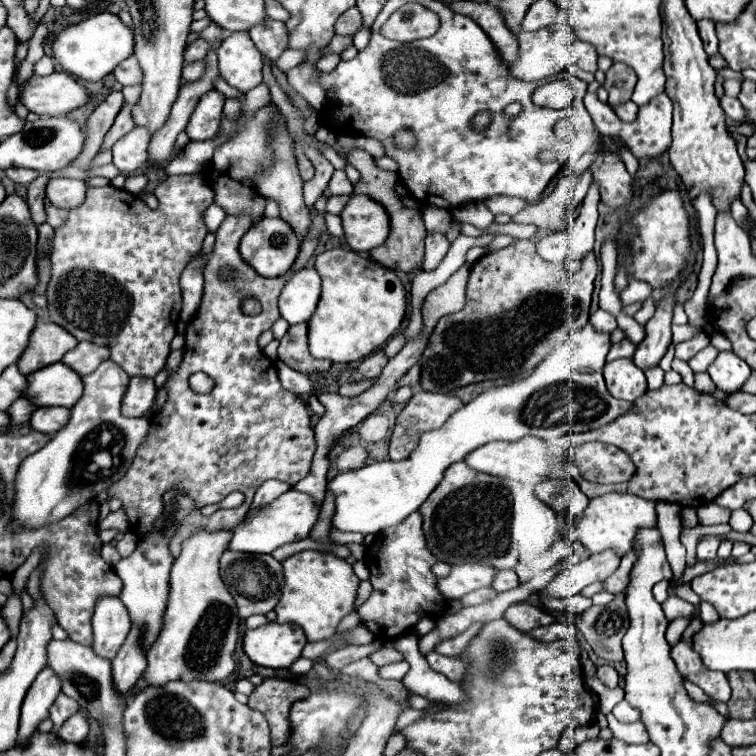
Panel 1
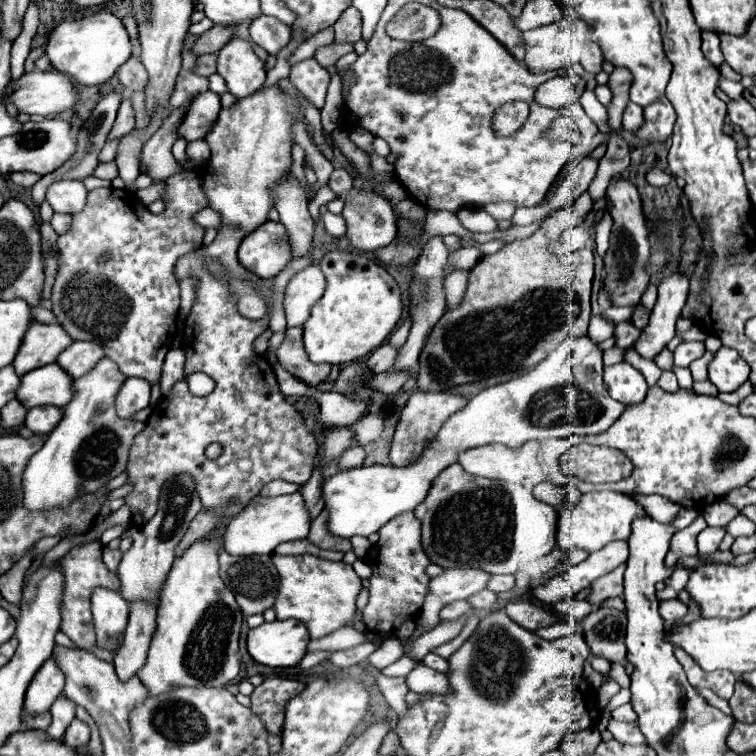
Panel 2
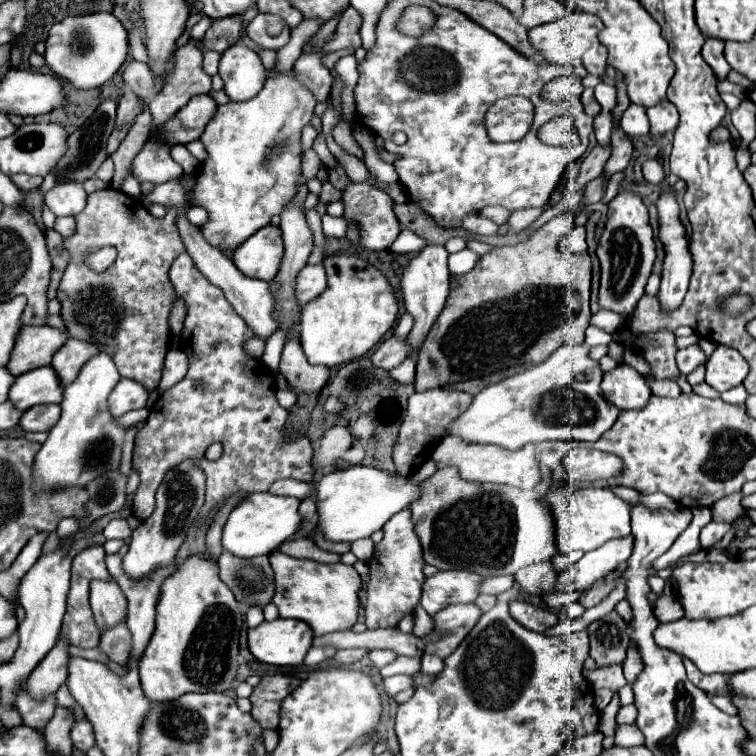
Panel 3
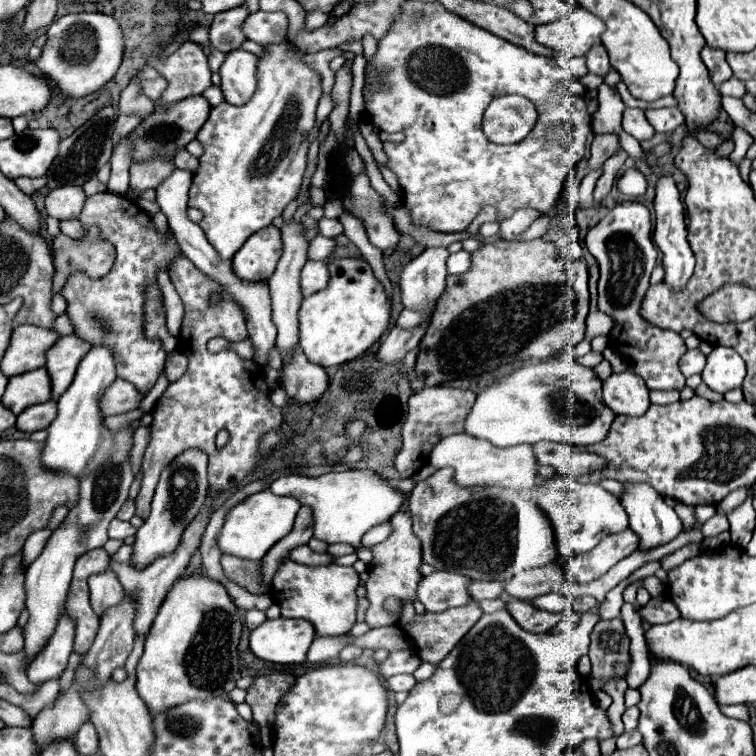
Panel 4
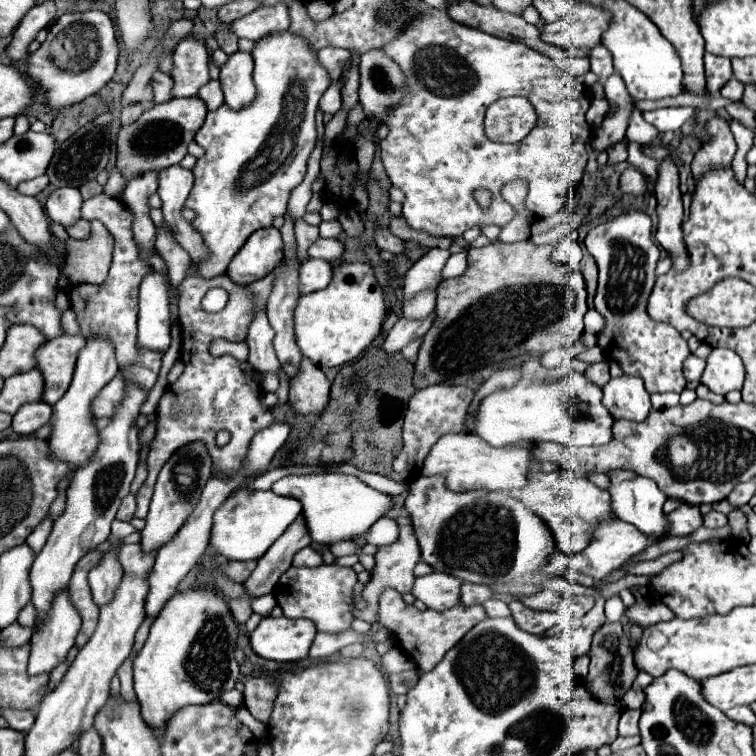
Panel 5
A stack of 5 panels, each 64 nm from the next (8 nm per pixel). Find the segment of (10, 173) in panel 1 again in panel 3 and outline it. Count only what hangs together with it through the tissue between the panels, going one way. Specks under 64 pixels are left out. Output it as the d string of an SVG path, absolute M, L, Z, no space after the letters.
M14 174L14 176L12 176L12 182L14 182L20 190L28 192L28 190L32 190L32 188L38 188L40 182L42 182L42 178L40 178L40 176L28 176L28 174Z

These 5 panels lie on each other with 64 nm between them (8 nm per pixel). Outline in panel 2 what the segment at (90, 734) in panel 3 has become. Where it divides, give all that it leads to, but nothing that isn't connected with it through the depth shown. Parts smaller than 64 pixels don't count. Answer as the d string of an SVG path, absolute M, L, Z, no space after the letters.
M74 718L70 722L70 726L66 728L64 732L64 744L72 746L72 748L80 748L80 746L86 746L90 740L90 728L86 722Z

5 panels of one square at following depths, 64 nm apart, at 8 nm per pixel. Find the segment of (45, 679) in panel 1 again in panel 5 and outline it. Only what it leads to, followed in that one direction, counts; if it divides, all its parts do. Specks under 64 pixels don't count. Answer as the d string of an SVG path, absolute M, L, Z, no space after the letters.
M68 592L56 594L48 620L36 628L32 636L32 652L28 662L28 674L50 674L74 646L80 630L80 614L68 600Z

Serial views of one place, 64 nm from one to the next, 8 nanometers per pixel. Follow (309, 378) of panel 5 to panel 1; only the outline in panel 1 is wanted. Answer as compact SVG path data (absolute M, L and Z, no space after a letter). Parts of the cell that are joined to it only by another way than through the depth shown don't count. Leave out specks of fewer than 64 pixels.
M300 322L296 326L290 326L288 334L280 340L278 358L288 364L294 370L300 370L304 374L318 374L322 370L328 370L332 362L318 360L308 350L308 324Z

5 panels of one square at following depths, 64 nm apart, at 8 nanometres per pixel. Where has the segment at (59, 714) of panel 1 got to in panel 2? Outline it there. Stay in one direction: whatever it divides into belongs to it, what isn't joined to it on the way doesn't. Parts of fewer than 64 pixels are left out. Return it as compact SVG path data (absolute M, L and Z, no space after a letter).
M58 696L56 702L50 706L50 714L52 714L52 724L46 730L52 738L62 740L64 736L64 728L68 728L68 724L74 720L74 710L76 704L72 700L68 700L66 696Z

